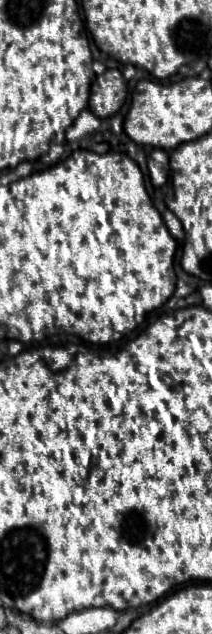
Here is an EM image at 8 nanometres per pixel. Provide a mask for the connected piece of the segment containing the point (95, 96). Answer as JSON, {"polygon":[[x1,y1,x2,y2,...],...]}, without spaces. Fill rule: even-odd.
{"polygon":[[118,69,98,75,91,87,89,109,99,118,114,115,126,99,126,81]]}

